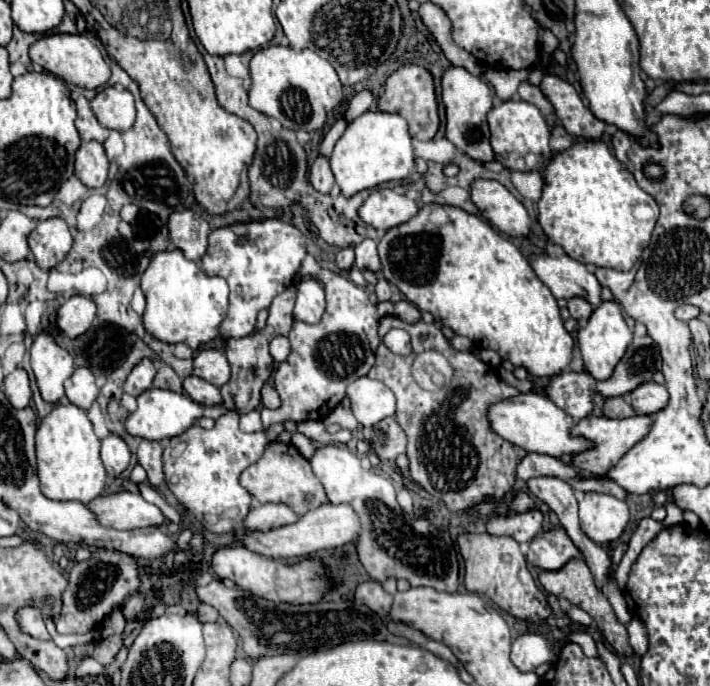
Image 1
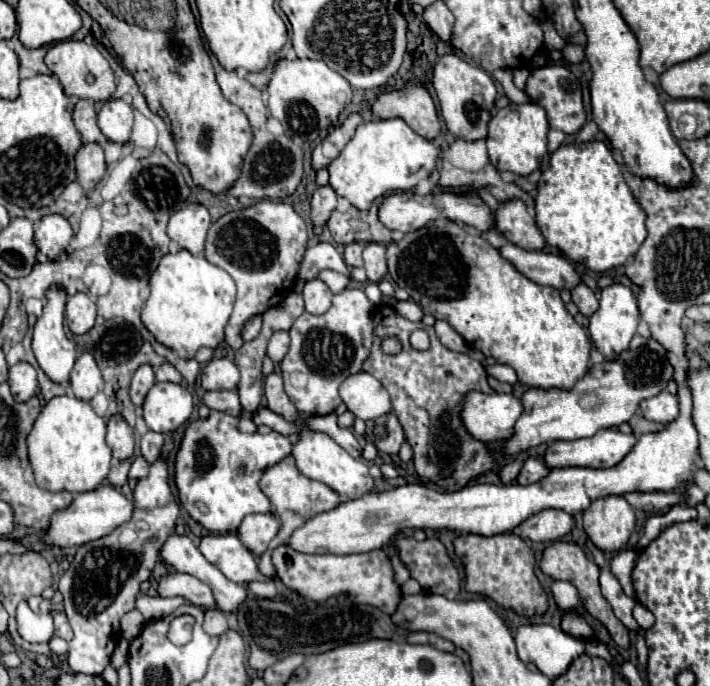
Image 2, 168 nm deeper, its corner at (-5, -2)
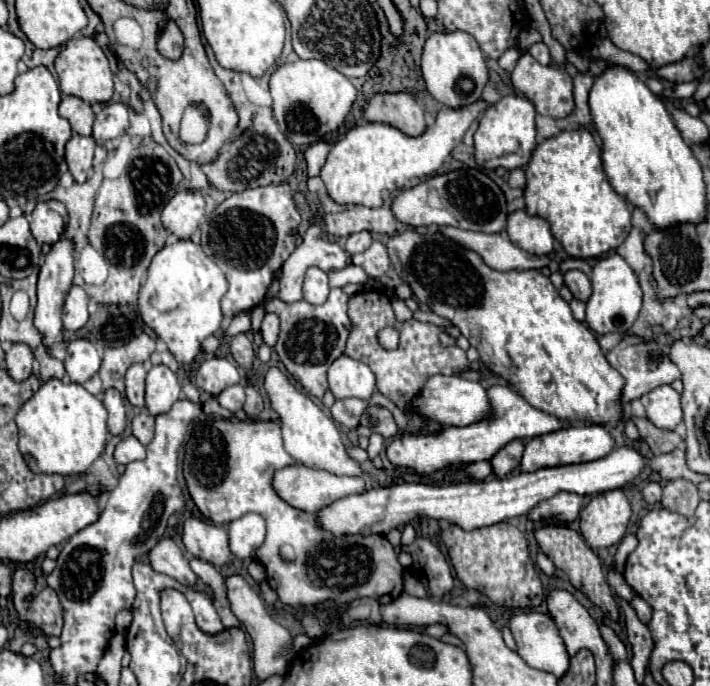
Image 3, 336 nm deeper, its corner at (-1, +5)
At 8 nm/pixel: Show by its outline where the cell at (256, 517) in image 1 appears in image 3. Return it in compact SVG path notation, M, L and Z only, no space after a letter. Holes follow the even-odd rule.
M246 513L244 517L230 523L228 535L232 555L238 559L248 559L264 543L266 521L258 513Z

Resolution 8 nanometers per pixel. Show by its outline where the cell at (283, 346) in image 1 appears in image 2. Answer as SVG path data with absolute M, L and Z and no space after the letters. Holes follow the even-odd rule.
M274 332L274 336L268 342L268 356L272 358L272 362L284 360L284 356L288 354L288 344L290 344L288 332Z

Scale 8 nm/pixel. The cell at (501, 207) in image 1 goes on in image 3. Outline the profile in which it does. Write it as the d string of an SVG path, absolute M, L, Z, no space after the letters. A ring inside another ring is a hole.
M516 211L508 215L506 233L514 245L528 253L550 255L554 249L554 237L550 231L550 223L540 217L530 217L526 211Z

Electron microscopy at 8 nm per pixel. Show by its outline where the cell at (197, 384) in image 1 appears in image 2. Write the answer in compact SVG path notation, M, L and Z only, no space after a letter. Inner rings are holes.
M214 390L214 392L204 392L202 402L204 402L210 410L228 412L230 416L240 416L240 412L242 412L236 390Z

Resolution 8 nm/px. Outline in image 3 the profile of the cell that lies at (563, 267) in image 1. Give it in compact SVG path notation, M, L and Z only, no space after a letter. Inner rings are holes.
M444 227L442 235L450 241L456 241L458 245L464 245L466 249L476 251L486 265L498 271L510 271L510 269L540 269L548 265L548 257L538 257L532 253L526 253L524 249L516 247L506 233L474 233L464 231L458 227Z

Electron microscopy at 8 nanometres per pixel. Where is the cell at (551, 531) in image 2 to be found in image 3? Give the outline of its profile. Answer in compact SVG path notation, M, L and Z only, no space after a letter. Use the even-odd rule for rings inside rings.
M556 493L554 497L538 503L538 507L534 507L528 513L530 521L556 521L556 523L572 523L580 509L584 505L584 497L576 495L576 493Z

